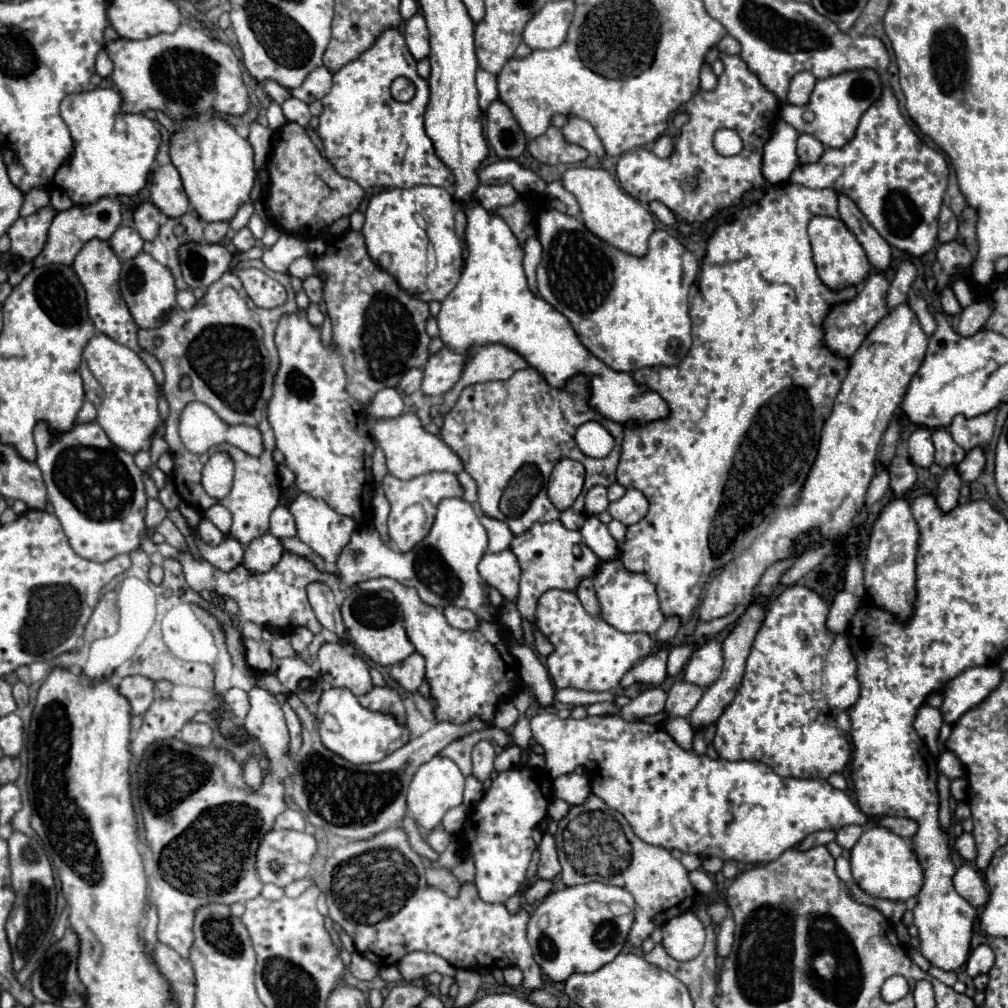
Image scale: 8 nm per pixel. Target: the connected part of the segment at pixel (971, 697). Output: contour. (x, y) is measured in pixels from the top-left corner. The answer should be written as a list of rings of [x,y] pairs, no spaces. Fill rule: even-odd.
[[[973,666],[943,686],[943,722],[955,724],[961,714],[975,708],[1001,682],[999,666]]]

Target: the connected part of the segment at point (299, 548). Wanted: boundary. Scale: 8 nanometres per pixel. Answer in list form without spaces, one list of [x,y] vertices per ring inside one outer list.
[[[285,538],[285,540],[281,540],[281,542],[283,542],[283,546],[285,546],[289,552],[299,554],[299,556],[307,556],[311,562],[317,564],[319,570],[325,570],[325,568],[323,568],[323,560],[321,560],[309,546],[305,546],[301,540],[297,540],[297,538]]]

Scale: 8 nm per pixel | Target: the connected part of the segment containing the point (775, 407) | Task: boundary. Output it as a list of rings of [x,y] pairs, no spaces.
[[[783,182],[783,186],[775,186],[767,190],[765,198],[749,208],[743,208],[733,222],[717,226],[713,238],[707,244],[707,256],[703,260],[703,272],[699,278],[699,294],[693,300],[691,306],[691,322],[693,322],[693,346],[689,354],[677,364],[677,366],[653,366],[653,368],[641,368],[635,374],[635,384],[647,390],[657,392],[669,406],[669,416],[645,424],[637,424],[635,420],[625,422],[625,438],[623,438],[623,450],[617,466],[617,482],[625,488],[641,490],[649,500],[649,512],[643,520],[637,524],[631,524],[627,528],[627,536],[623,542],[623,564],[631,572],[643,572],[647,578],[657,586],[661,610],[665,616],[679,616],[681,622],[687,622],[699,602],[701,590],[705,580],[715,568],[725,566],[733,558],[737,558],[741,552],[749,548],[749,544],[755,540],[757,534],[761,534],[767,528],[767,520],[775,518],[781,508],[793,506],[797,502],[797,496],[807,480],[807,474],[815,462],[817,448],[819,448],[819,434],[823,420],[829,418],[833,400],[841,388],[843,378],[847,376],[849,362],[835,358],[825,346],[823,346],[823,332],[821,322],[829,308],[837,302],[851,300],[857,294],[855,286],[845,286],[841,290],[827,288],[821,278],[817,276],[815,262],[811,258],[811,246],[807,242],[807,224],[811,216],[833,216],[837,218],[837,192],[835,190],[811,190],[801,184],[789,184]]]

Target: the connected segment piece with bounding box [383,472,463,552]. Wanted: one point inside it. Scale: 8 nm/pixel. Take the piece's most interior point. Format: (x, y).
(413, 503)

